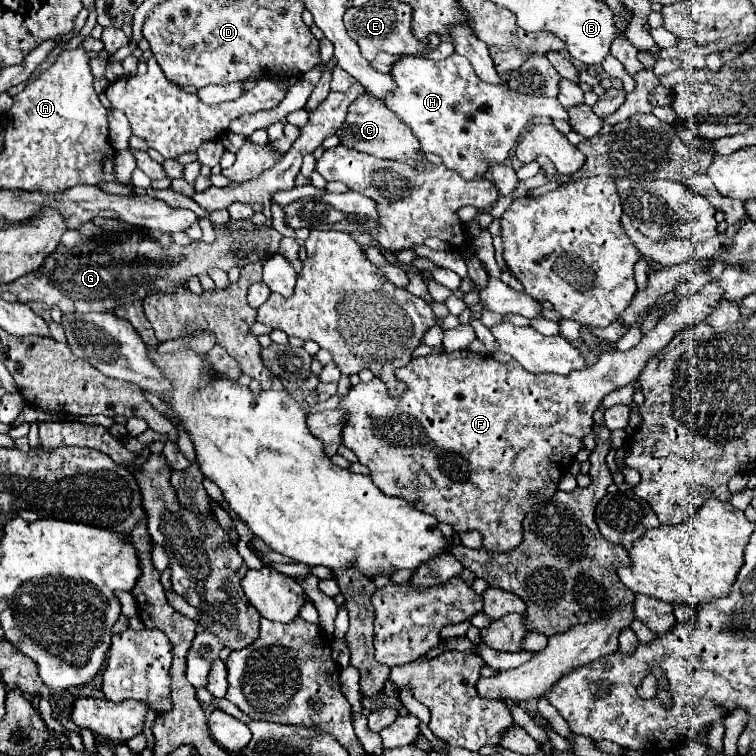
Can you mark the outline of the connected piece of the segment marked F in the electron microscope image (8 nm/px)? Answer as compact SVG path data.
M713 280L705 284L701 292L681 298L633 350L601 354L591 368L575 370L567 376L533 374L515 360L501 364L491 356L469 350L429 354L411 360L395 372L397 380L407 384L407 392L401 398L389 398L379 378L367 384L359 382L349 390L339 404L339 408L347 412L347 424L341 434L343 444L371 470L371 478L383 494L407 500L413 508L435 516L439 522L451 524L459 534L469 530L481 532L483 548L489 552L509 552L523 540L523 518L533 508L529 492L537 494L535 500L549 500L559 490L561 476L567 474L575 454L583 450L583 438L593 428L593 412L599 408L601 400L617 388L631 384L641 374L647 360L665 348L677 330L699 324L719 298L721 288L717 288L717 280Z

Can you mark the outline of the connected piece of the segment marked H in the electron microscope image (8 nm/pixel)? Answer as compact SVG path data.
M453 54L445 60L431 60L425 56L399 56L391 66L391 78L395 88L387 92L385 100L381 100L403 124L411 128L415 138L421 144L423 152L433 152L443 158L443 164L467 180L473 176L481 176L487 172L491 162L503 162L511 148L517 144L519 134L525 130L527 122L533 116L547 116L547 118L561 118L567 120L565 108L555 98L547 96L527 96L513 88L505 88L503 84L489 84L483 82L475 72L469 60L459 54Z

